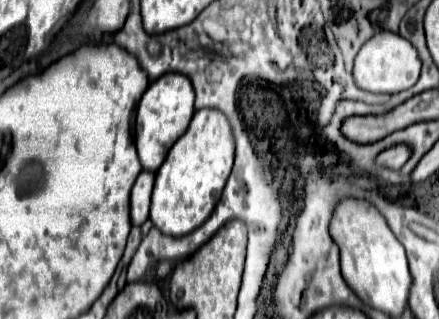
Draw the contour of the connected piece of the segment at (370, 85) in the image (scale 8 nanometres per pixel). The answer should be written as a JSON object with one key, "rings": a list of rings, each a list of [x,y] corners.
{"rings":[[[379,32],[369,42],[365,42],[355,58],[355,68],[353,68],[357,86],[361,90],[375,92],[375,94],[381,94],[381,92],[397,94],[397,92],[409,90],[419,80],[419,74],[421,74],[421,60],[417,50],[409,40],[393,32]]]}

